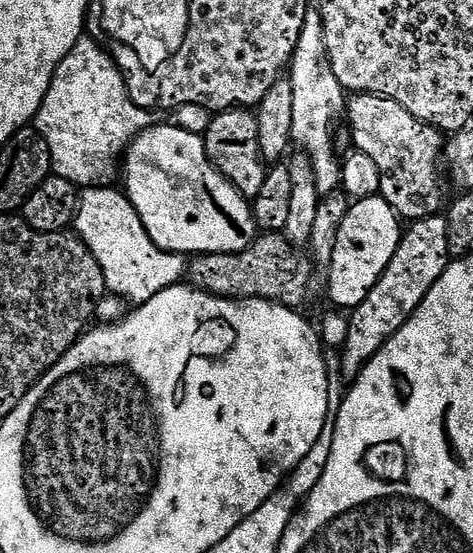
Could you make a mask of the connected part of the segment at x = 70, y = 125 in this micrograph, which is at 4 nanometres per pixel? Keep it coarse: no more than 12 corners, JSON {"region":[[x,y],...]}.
{"region":[[80,40],[36,108],[51,175],[92,186],[158,116]]}

